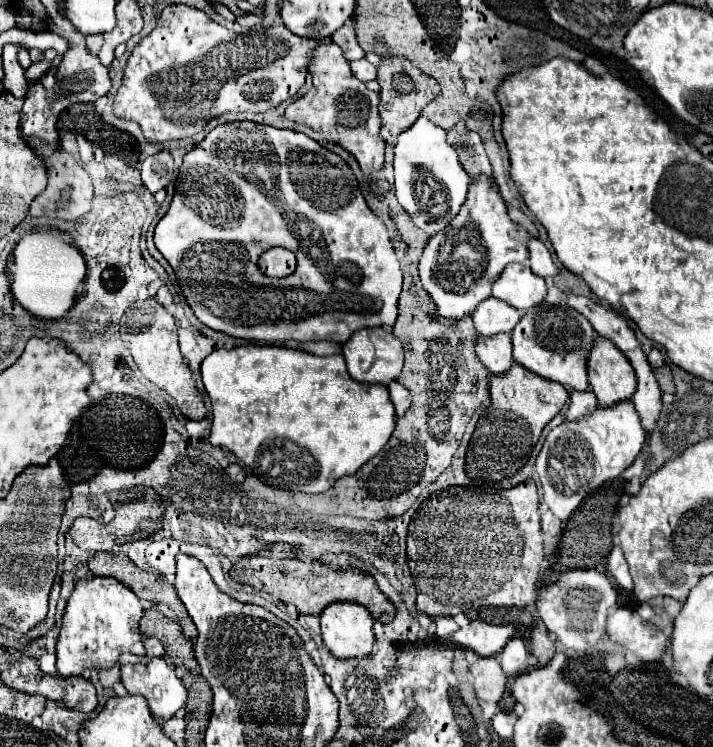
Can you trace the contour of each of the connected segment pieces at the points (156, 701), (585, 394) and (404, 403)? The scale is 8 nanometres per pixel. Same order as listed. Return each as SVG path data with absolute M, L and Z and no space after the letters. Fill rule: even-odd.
M154 657L148 663L122 665L120 679L128 693L146 697L154 717L172 717L188 697L184 683L164 657Z
M586 389L586 391L570 391L570 401L568 401L566 419L568 419L568 421L580 419L580 417L588 415L588 411L592 411L592 409L596 409L596 407L598 407L596 395L592 395L590 389Z
M392 381L388 385L388 391L390 391L390 399L392 399L394 407L396 407L396 415L402 417L410 407L410 391L404 385L400 385L398 381Z

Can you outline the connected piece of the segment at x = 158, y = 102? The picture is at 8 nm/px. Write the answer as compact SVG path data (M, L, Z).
M168 5L154 31L130 55L122 87L114 99L114 113L124 119L140 123L144 137L150 143L164 143L196 135L204 125L226 111L266 111L280 105L304 85L308 65L314 59L314 49L324 41L312 41L292 35L284 25L266 29L252 29L248 33L234 33L208 19L202 11L188 5Z

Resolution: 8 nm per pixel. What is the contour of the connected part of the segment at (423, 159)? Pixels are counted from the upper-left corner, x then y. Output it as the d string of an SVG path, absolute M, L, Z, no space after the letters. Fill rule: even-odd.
M414 123L410 129L398 135L394 145L394 179L398 203L430 237L442 231L454 219L466 199L470 183L470 177L464 175L456 149L448 143L448 133L436 123ZM416 171L426 171L430 177L416 177Z

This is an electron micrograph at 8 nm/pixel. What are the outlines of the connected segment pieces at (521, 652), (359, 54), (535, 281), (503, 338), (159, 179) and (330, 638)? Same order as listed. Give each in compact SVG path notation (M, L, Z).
M516 637L512 643L508 643L508 647L498 655L500 659L500 665L504 669L506 675L514 677L518 673L522 673L524 665L526 665L526 659L528 659L528 649L524 645L524 641L520 637Z
M352 15L348 19L348 23L344 23L344 27L340 27L330 37L330 41L334 41L336 45L342 47L342 51L344 51L344 55L346 55L348 61L356 61L356 59L362 59L364 57L364 49L358 45L358 39L356 39L354 23L356 23L356 15Z
M524 263L508 265L492 289L496 299L502 299L516 309L530 309L540 305L546 299L546 293L548 289L544 279L534 275L532 269Z
M498 333L498 335L492 335L492 337L478 335L476 355L488 367L490 373L508 371L508 365L512 365L510 335L506 335L506 333Z
M162 149L144 161L142 183L148 187L148 191L156 193L164 189L172 179L174 179L174 161L168 149Z
M334 601L320 613L322 641L338 659L364 657L372 653L372 615L354 601Z

